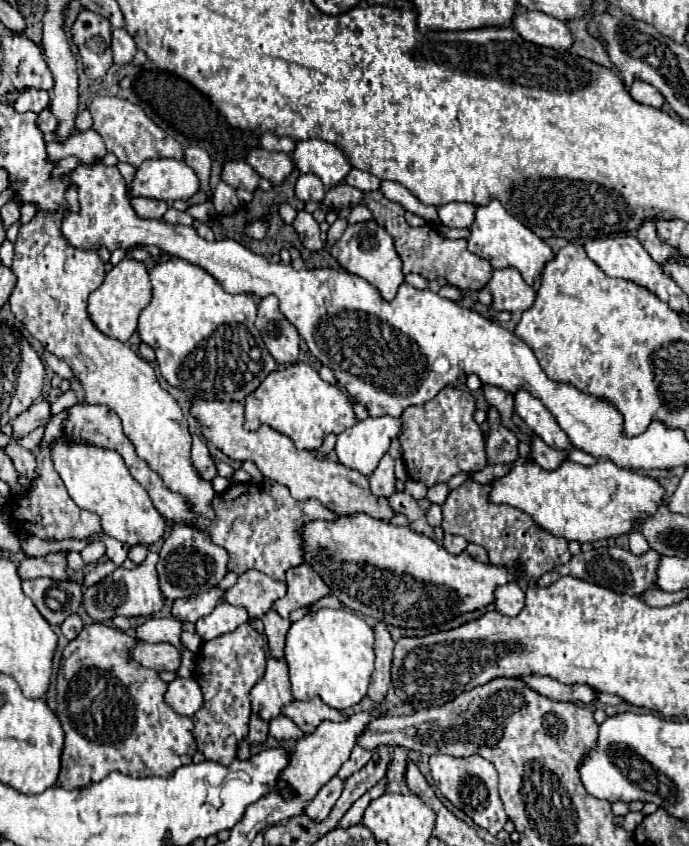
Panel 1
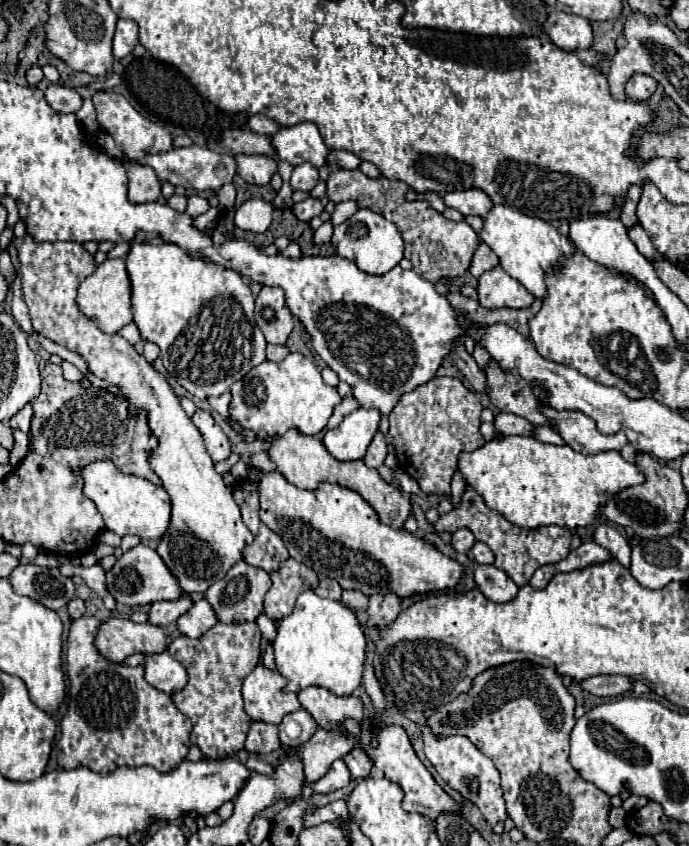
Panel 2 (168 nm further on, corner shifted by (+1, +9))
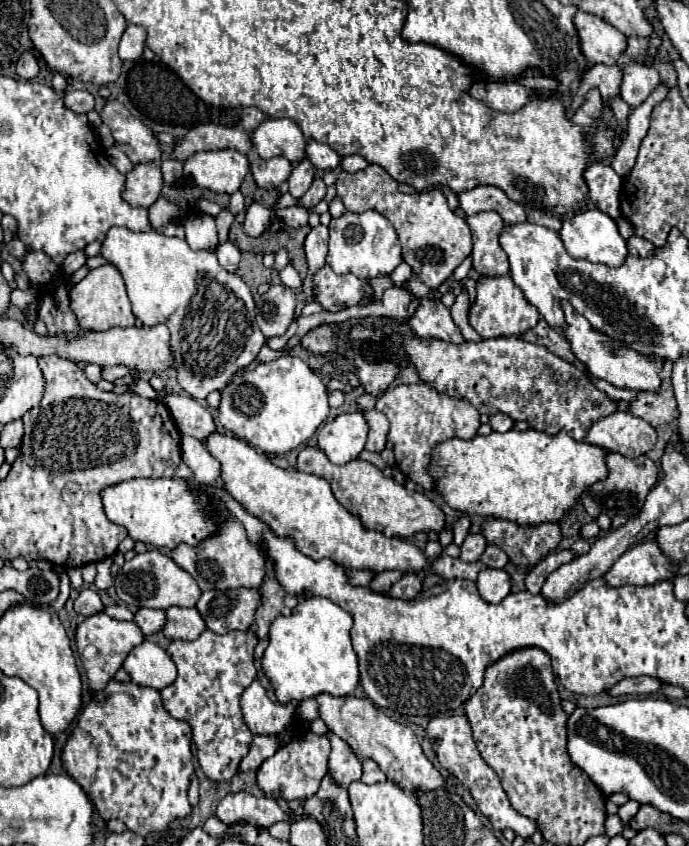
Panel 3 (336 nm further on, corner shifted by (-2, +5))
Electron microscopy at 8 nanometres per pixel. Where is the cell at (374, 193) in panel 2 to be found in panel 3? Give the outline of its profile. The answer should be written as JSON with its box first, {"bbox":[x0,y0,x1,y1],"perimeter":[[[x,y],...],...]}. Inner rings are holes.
{"bbox":[336,165,472,289],"perimeter":[[[368,165],[356,173],[342,171],[336,181],[336,191],[348,211],[362,213],[372,209],[382,213],[394,225],[402,245],[404,261],[428,289],[438,289],[472,253],[470,227],[462,217],[448,209],[446,197],[440,189],[406,195],[398,191],[398,183],[380,165]]]}

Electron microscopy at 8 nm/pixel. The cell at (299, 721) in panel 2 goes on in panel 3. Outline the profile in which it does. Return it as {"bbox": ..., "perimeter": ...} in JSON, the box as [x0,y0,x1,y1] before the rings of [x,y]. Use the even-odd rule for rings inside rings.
{"bbox":[328,733,362,787],"perimeter":[[[328,733],[328,739],[332,743],[330,775],[338,785],[348,787],[352,781],[358,781],[362,777],[362,763],[346,741],[342,741],[334,733]]]}

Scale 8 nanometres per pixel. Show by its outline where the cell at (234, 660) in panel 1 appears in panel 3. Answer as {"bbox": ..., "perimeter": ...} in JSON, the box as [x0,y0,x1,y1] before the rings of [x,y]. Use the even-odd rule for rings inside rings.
{"bbox":[160,631,256,781],"perimeter":[[[204,631],[194,641],[172,641],[166,653],[176,663],[178,675],[176,681],[170,683],[160,691],[164,709],[174,717],[182,719],[192,727],[194,743],[198,747],[198,763],[206,777],[210,781],[230,781],[240,765],[240,759],[248,753],[252,743],[252,733],[246,727],[240,711],[240,695],[242,691],[256,679],[256,667],[254,667],[254,647],[256,647],[256,635],[252,631],[228,631],[226,635],[218,635],[212,631]]]}

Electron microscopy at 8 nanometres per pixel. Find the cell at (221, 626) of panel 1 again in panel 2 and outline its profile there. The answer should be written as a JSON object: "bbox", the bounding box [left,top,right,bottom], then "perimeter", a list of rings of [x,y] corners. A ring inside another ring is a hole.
{"bbox":[177,599,217,637],"perimeter":[[[201,599],[193,605],[193,609],[189,609],[185,615],[181,615],[177,619],[177,627],[183,635],[187,637],[201,637],[205,631],[209,631],[215,623],[217,623],[217,615],[213,611],[213,607],[209,605],[209,601]]]}

